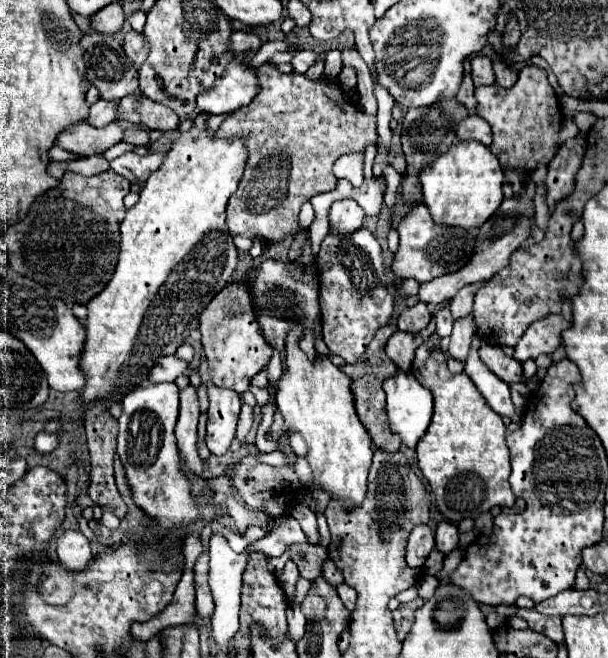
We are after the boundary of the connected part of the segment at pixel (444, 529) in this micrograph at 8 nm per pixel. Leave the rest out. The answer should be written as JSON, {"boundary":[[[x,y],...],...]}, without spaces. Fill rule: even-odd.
{"boundary":[[[439,523],[437,531],[435,531],[435,543],[437,543],[437,551],[441,553],[451,553],[453,549],[457,549],[459,543],[459,531],[455,525],[451,523]]]}

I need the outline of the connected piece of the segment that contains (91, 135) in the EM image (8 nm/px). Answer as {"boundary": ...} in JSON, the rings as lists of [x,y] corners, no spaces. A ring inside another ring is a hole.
{"boundary":[[[75,123],[57,135],[55,145],[59,145],[69,153],[89,157],[103,153],[111,145],[119,143],[121,137],[123,137],[123,129],[117,123],[109,123],[107,127],[101,129],[91,127],[87,123]]]}

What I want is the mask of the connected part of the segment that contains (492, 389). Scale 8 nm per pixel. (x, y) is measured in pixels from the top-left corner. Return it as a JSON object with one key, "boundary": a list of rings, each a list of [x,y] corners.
{"boundary":[[[477,335],[473,337],[473,347],[469,351],[467,363],[465,363],[465,373],[469,375],[469,379],[473,381],[473,385],[481,391],[481,395],[485,397],[485,401],[489,403],[489,407],[499,413],[499,415],[507,415],[513,419],[513,403],[509,397],[509,385],[501,379],[497,379],[479,359],[477,355],[477,347],[481,347],[481,343],[477,343]]]}

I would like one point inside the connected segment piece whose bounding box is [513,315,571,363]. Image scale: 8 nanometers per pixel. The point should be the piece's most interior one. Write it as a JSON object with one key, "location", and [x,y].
{"location":[544,336]}

